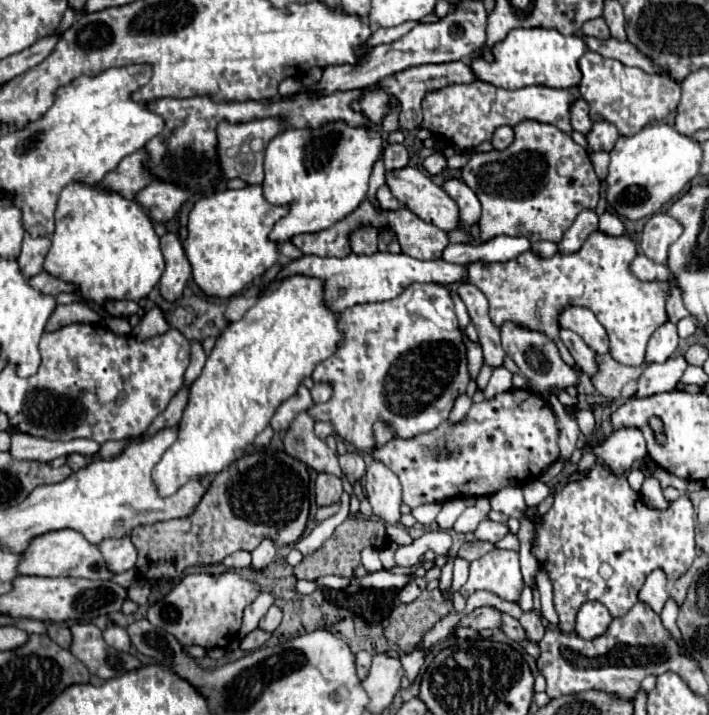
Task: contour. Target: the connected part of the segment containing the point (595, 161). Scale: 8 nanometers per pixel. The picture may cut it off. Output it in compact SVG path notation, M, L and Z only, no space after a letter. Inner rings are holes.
M600 151L600 153L592 153L590 155L590 159L592 159L592 165L594 165L594 169L596 169L596 175L600 177L600 179L604 179L606 177L606 171L608 171L608 153L606 151Z

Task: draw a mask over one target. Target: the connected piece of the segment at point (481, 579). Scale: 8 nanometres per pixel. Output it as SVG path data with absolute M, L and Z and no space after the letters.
M492 549L484 557L470 563L470 577L462 585L460 595L468 599L474 591L490 591L506 601L518 603L524 589L518 551Z

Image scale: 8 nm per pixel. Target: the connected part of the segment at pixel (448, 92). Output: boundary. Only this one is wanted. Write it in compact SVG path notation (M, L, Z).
M474 81L468 85L446 85L436 91L428 91L422 99L424 121L422 127L436 133L440 139L450 143L456 153L468 153L476 149L482 141L490 141L494 131L502 125L518 125L522 121L538 121L550 123L562 129L564 133L572 133L570 127L570 105L576 99L572 91L552 89L544 85L532 85L522 89L500 89L482 81Z

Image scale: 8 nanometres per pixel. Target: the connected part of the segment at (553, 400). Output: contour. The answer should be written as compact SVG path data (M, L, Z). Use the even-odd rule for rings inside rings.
M552 395L548 399L548 405L550 409L554 411L556 415L556 421L558 421L558 431L560 431L560 453L562 457L570 457L576 449L576 439L580 435L580 427L578 427L578 421L574 415L568 415L564 411L564 405L558 401L556 395Z

